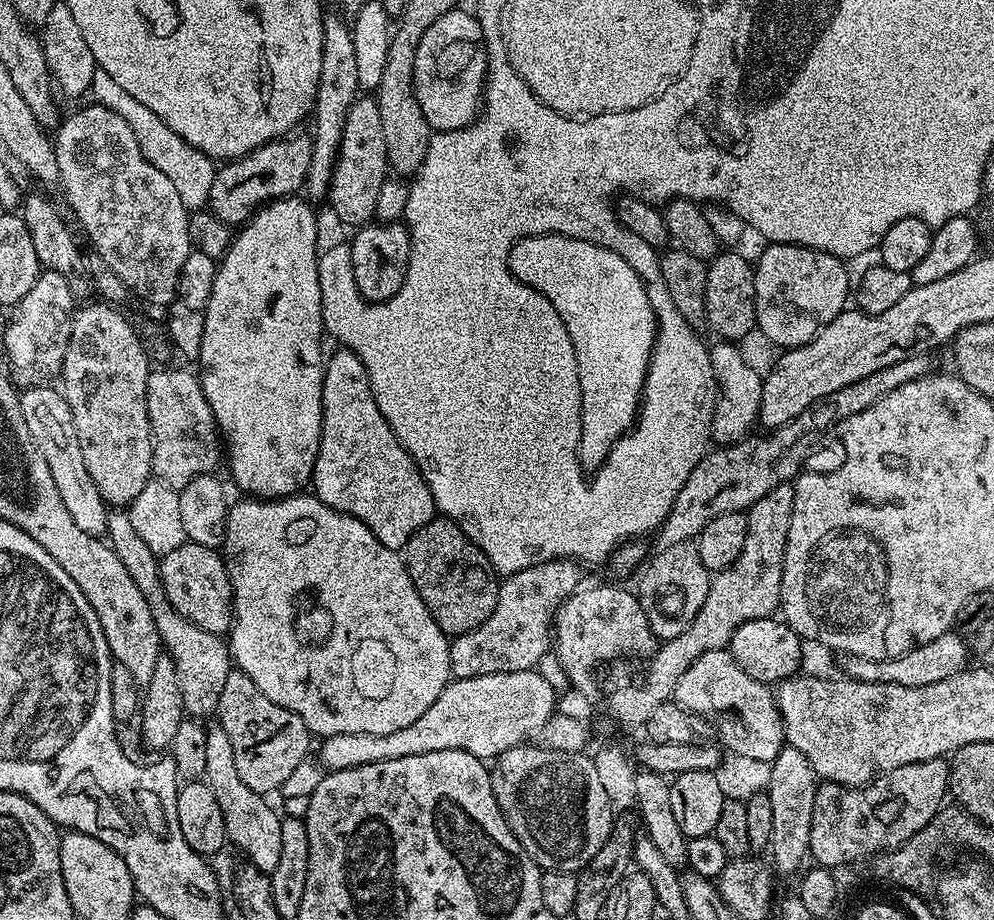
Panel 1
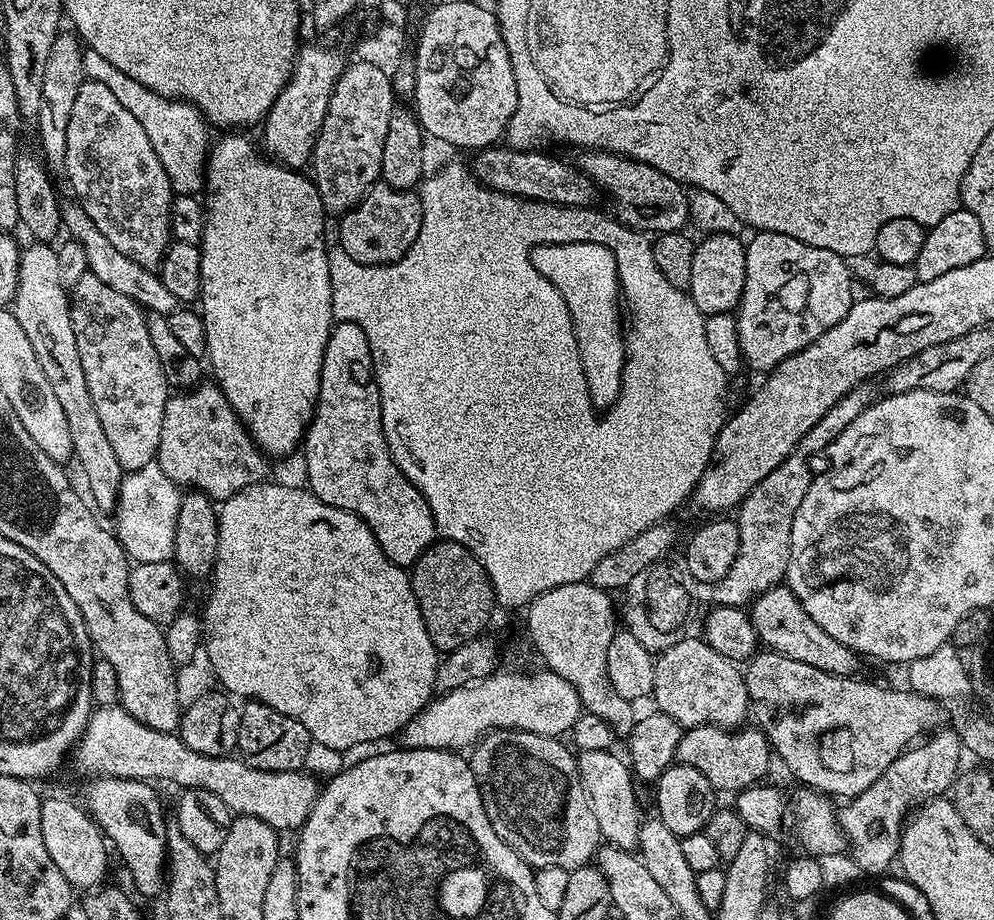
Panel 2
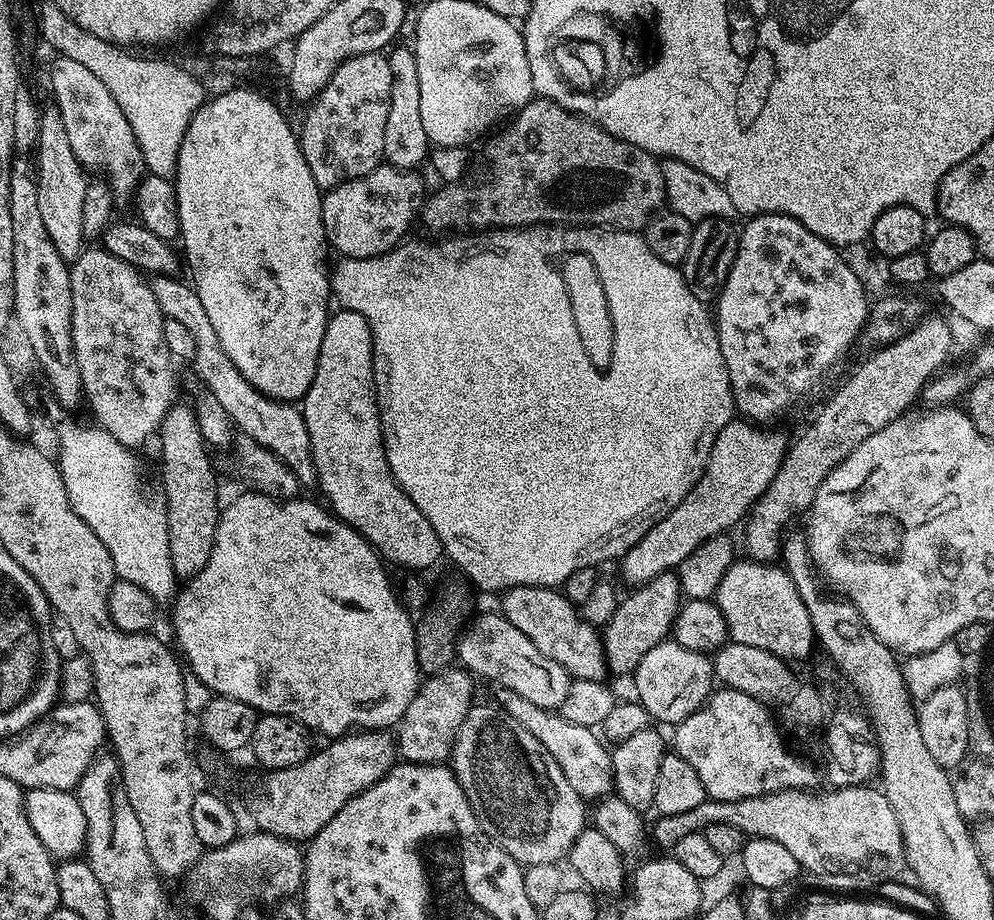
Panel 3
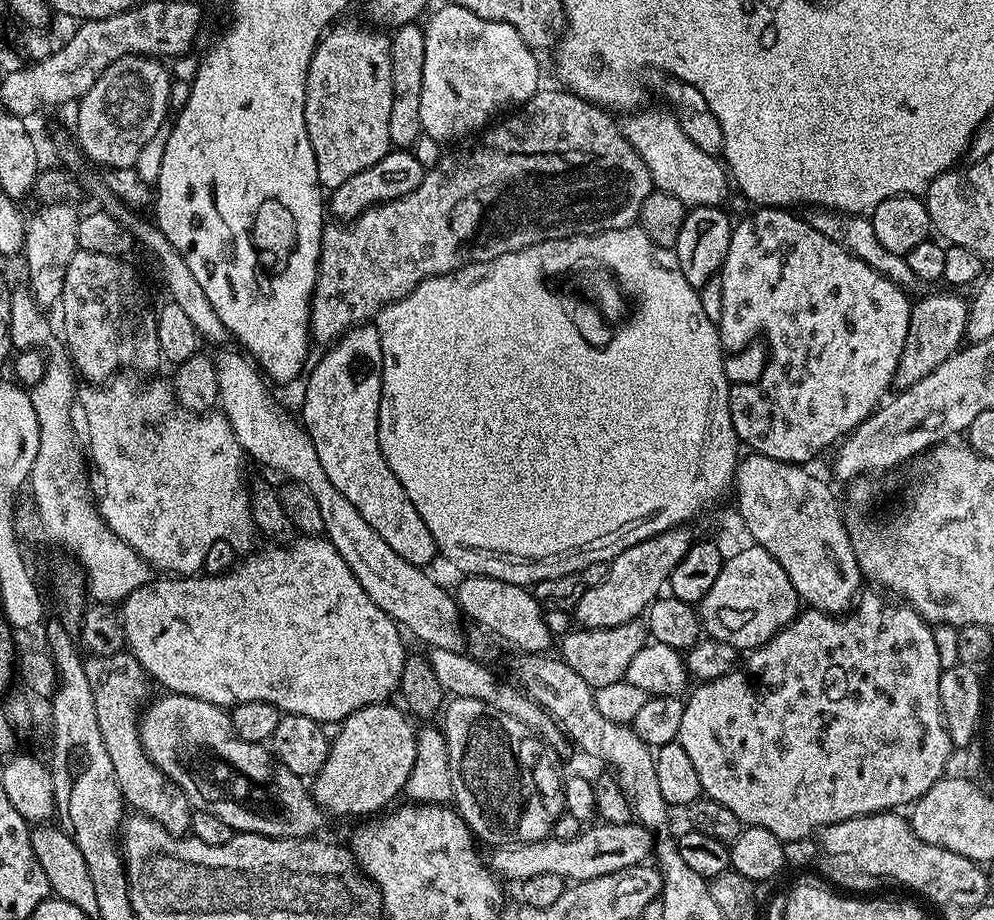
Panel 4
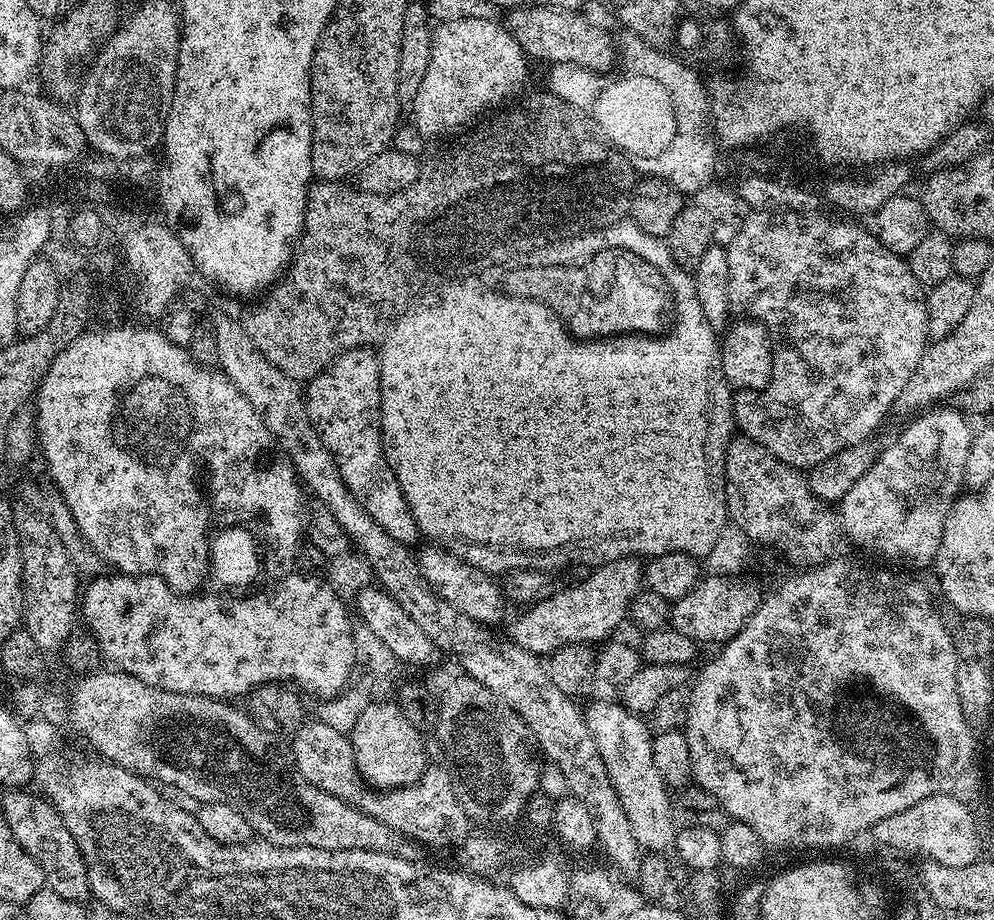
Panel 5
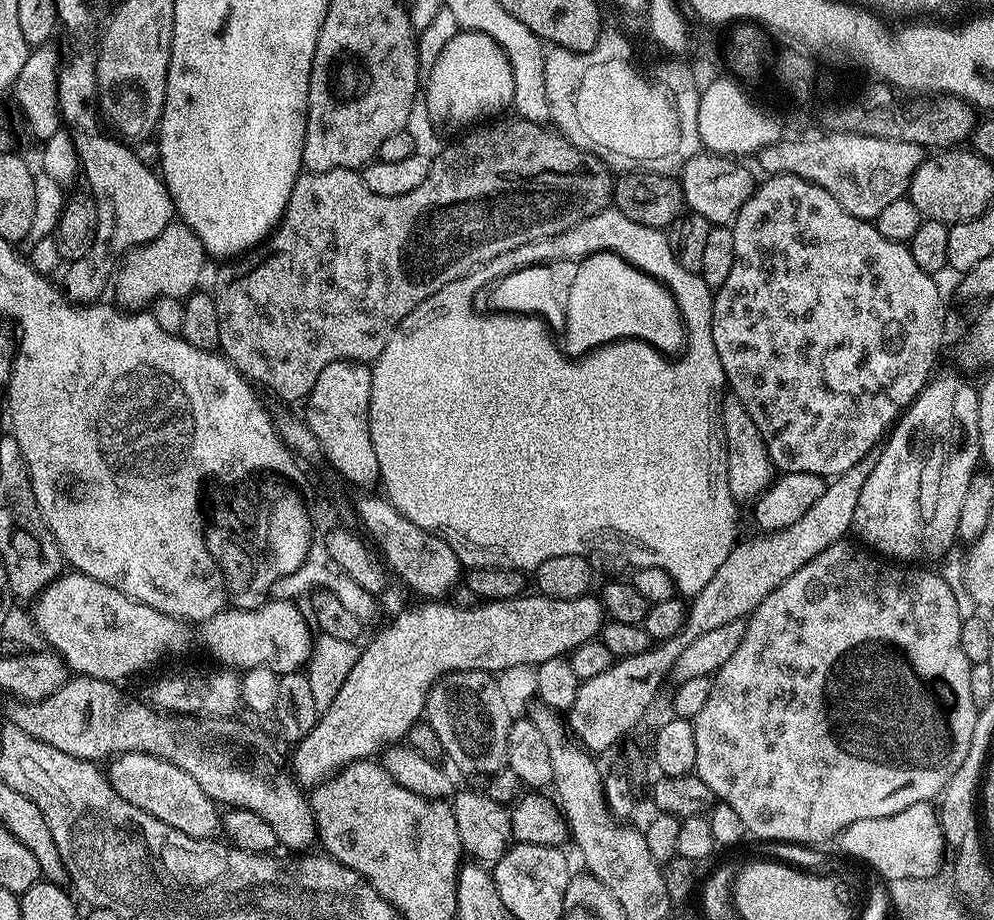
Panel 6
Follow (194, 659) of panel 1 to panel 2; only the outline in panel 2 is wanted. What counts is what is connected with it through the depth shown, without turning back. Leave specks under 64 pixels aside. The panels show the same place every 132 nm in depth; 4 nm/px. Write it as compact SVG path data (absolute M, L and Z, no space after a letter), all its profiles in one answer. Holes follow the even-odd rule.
M32 242L29 245L20 254L14 311L22 330L26 330L26 338L30 338L30 346L34 346L34 354L38 354L38 362L54 395L66 413L72 453L75 463L80 463L84 471L84 480L88 483L87 495L90 500L92 495L91 503L97 513L112 514L120 501L120 487L126 473L102 430L98 410L94 410L94 398L90 398L90 390L86 386L86 370L82 370L82 358L78 358L78 342L74 338L70 292L60 273L57 249L48 242Z

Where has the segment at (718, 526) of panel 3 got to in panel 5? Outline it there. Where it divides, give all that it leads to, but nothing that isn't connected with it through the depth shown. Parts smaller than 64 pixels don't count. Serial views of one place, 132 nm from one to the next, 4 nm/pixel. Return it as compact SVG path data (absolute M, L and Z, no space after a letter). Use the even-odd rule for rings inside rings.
M622 556L618 560L601 563L599 567L573 588L561 587L546 602L531 605L512 625L507 625L507 639L522 650L530 650L541 658L571 644L599 645L620 623L628 620L628 611L636 595L645 587L644 569L639 559Z

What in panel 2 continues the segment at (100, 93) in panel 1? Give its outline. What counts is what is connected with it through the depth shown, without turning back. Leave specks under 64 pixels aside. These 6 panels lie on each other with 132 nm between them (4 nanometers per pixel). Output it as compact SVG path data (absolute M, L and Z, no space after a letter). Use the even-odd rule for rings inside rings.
M90 50L84 53L84 75L89 80L105 85L122 105L138 118L138 122L142 124L147 137L150 138L154 153L158 154L158 159L166 170L175 195L196 196L200 191L201 193L205 191L210 151L210 139L208 140L210 125L194 105L187 104L185 100L171 100L162 94L154 94L154 90L146 90L142 82L134 82L134 78L122 74L118 66L106 62L102 54L94 54Z

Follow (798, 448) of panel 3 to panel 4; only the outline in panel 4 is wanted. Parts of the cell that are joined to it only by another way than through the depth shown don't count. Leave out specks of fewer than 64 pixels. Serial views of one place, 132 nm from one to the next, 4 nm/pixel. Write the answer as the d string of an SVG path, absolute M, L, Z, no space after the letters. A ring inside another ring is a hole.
M944 291L948 292L936 292L933 296L924 296L920 301L917 299L913 303L910 328L906 334L906 346L902 350L902 358L898 362L894 381L897 389L903 390L914 386L914 382L922 382L926 374L938 370L938 366L942 366L946 358L953 356L965 339L969 301L963 300L955 291Z

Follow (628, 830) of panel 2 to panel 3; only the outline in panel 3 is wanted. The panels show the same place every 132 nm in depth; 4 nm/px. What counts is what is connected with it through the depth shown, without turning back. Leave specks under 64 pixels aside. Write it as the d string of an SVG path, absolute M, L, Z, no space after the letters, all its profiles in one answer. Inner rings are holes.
M499 688L495 691L496 698L502 705L503 711L508 716L514 718L520 725L525 726L530 734L534 734L542 746L561 767L566 780L578 793L581 799L593 800L601 799L613 791L613 764L611 751L603 744L599 735L588 727L578 726L574 722L561 716L559 713L536 706L520 694L515 694L512 690Z

